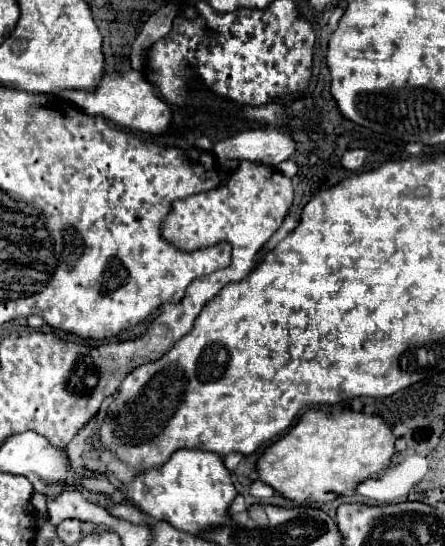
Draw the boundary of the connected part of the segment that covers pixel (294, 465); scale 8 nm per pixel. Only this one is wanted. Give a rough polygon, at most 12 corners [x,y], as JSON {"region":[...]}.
{"region":[[307,410],[263,452],[263,482],[299,506],[387,470],[381,416]]}

